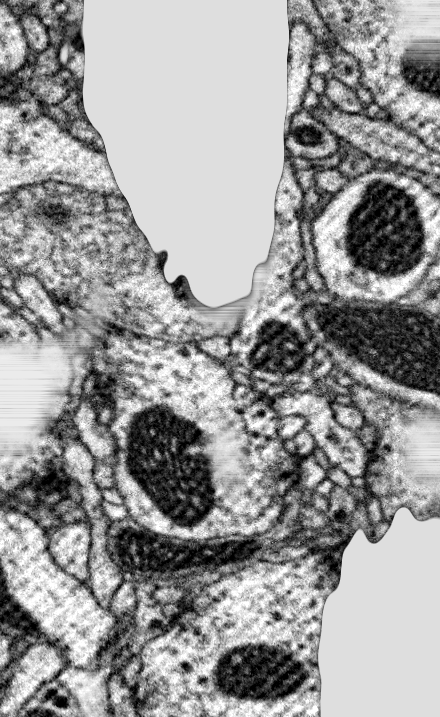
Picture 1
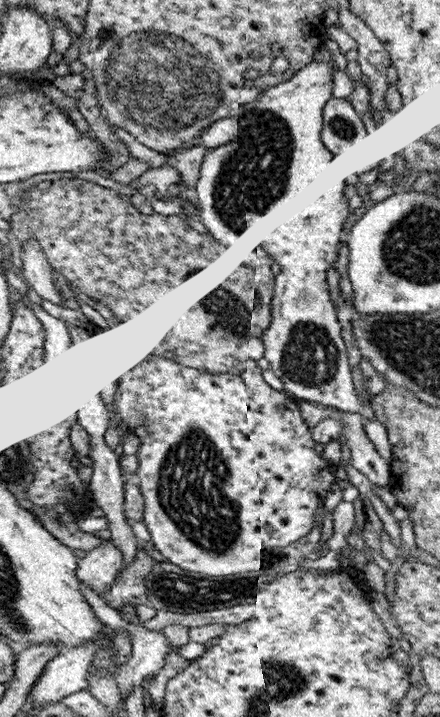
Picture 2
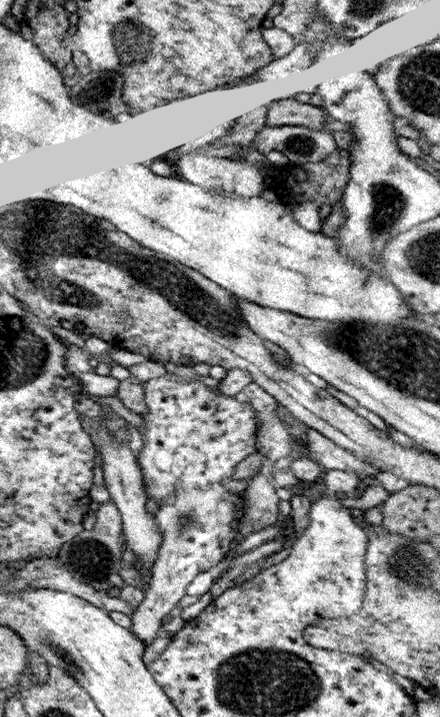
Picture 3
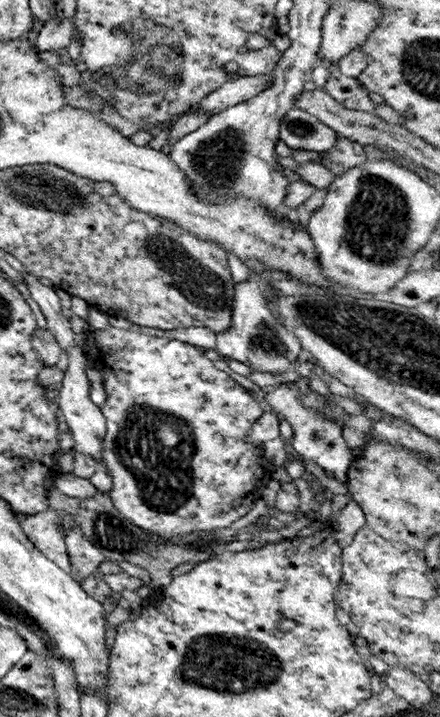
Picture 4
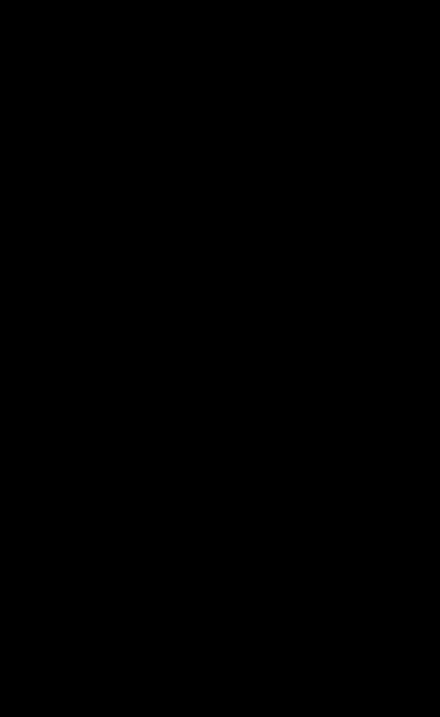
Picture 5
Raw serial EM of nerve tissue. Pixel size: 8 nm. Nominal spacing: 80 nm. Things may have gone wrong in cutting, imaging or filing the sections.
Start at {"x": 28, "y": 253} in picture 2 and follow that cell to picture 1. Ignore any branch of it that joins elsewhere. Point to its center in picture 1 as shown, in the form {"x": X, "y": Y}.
{"x": 27, "y": 287}

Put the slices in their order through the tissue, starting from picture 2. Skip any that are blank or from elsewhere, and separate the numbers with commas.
2, 1, 4, 3

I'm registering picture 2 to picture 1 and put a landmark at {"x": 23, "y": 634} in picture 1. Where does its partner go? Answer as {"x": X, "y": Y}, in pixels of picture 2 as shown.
{"x": 36, "y": 651}

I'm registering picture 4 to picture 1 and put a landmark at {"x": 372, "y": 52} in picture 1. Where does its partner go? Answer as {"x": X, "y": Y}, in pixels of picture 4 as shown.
{"x": 376, "y": 49}

